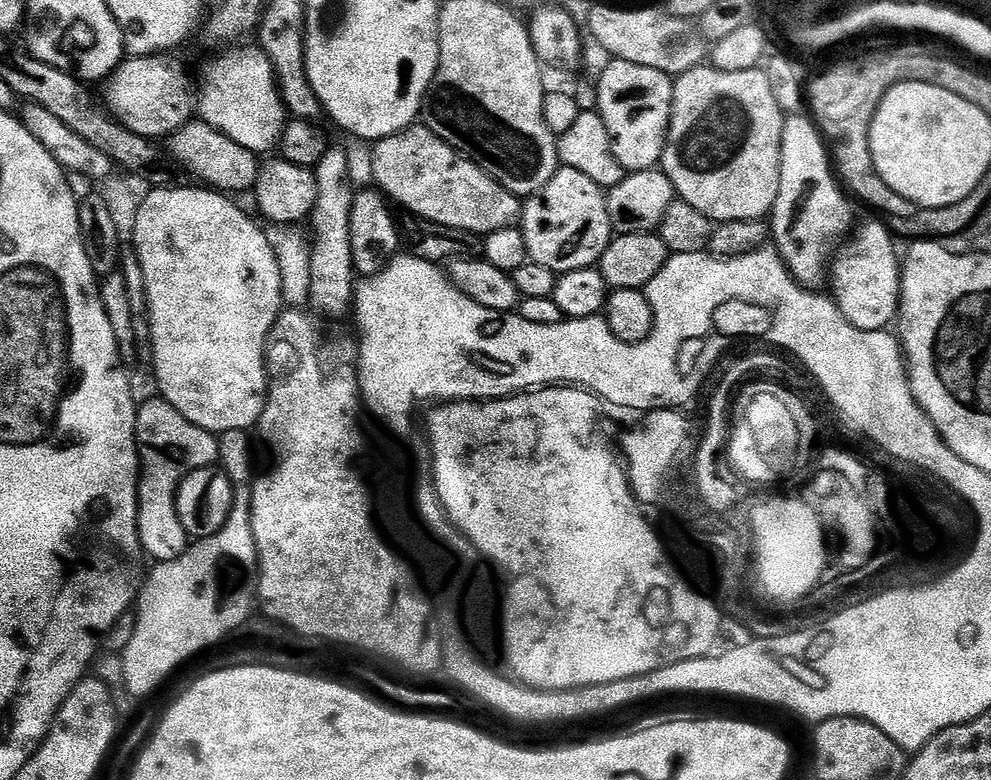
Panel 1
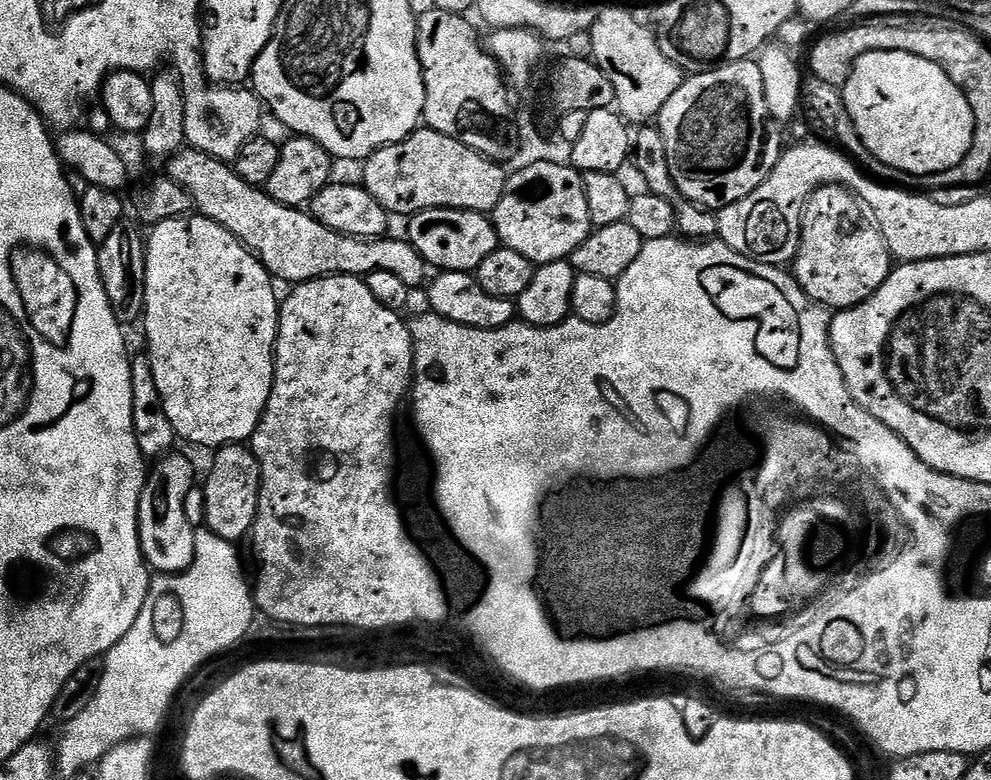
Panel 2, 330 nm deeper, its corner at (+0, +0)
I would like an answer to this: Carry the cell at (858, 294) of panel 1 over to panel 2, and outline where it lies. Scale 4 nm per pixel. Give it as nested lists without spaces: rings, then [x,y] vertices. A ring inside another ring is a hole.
[[[821,184],[804,205],[804,228],[800,231],[800,248],[794,261],[794,275],[806,295],[829,310],[853,308],[869,300],[884,285],[893,267],[893,254],[868,205],[851,188]]]

